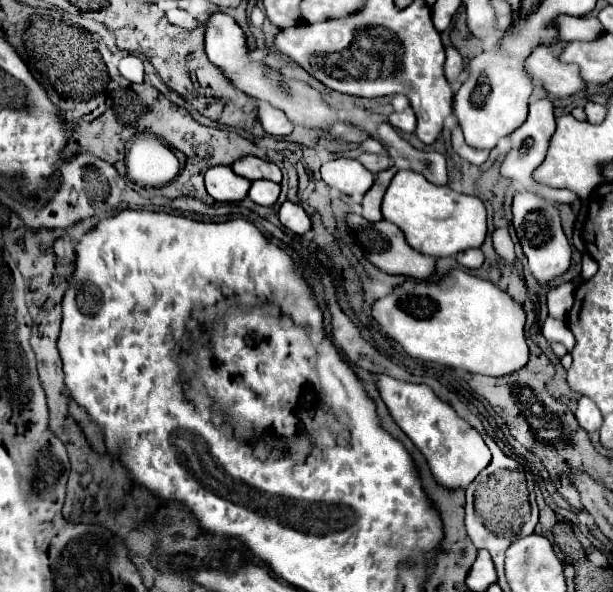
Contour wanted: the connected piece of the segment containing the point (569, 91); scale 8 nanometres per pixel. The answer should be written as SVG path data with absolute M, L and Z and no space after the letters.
M539 45L525 59L525 69L533 77L533 81L545 87L553 97L569 97L585 87L579 67L565 65L555 59L547 45Z

